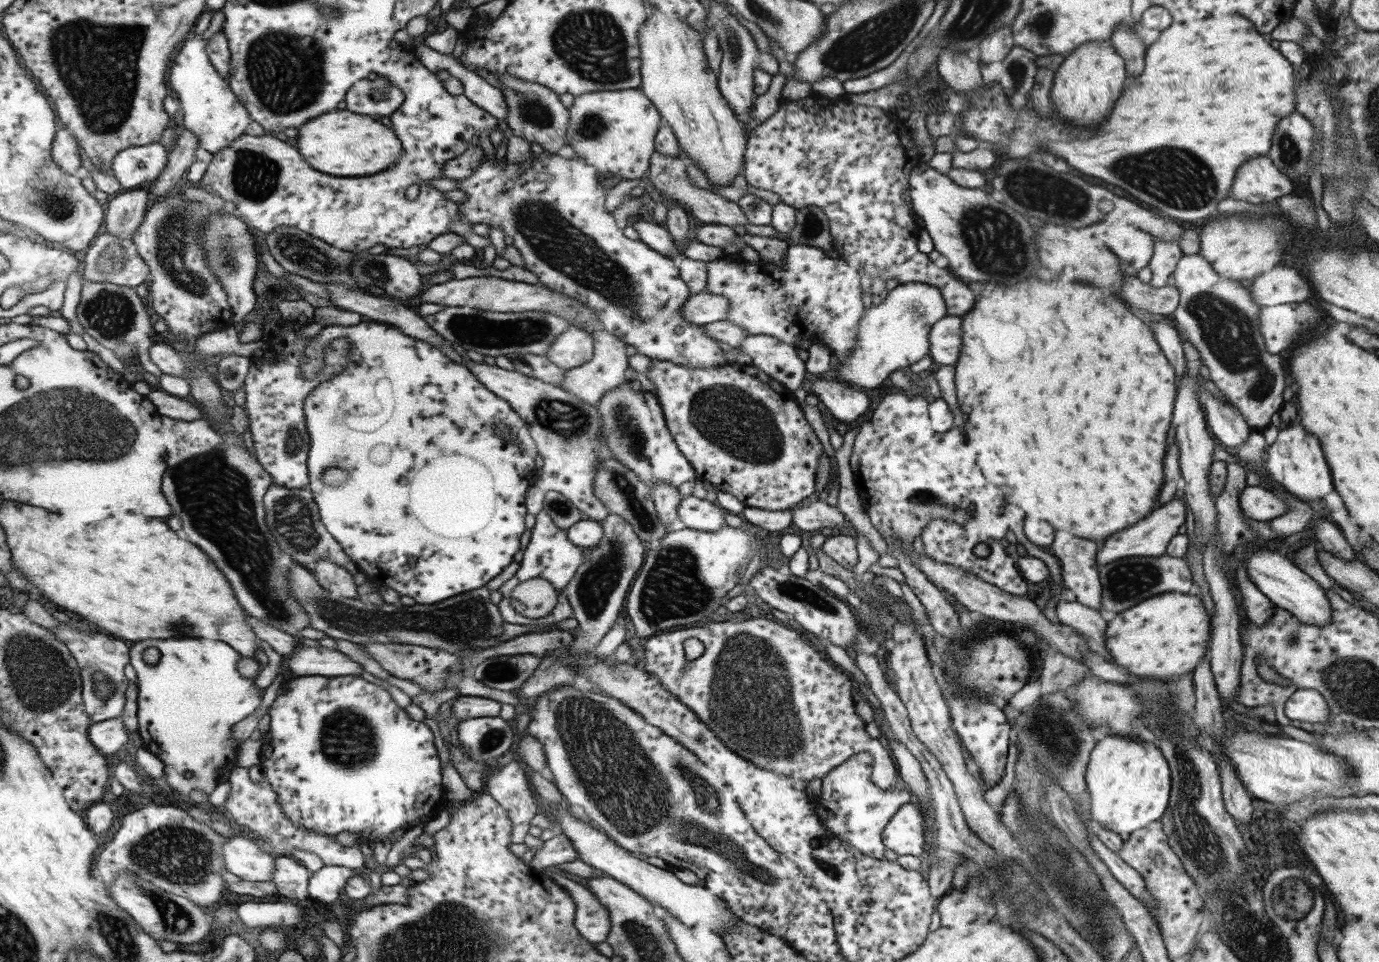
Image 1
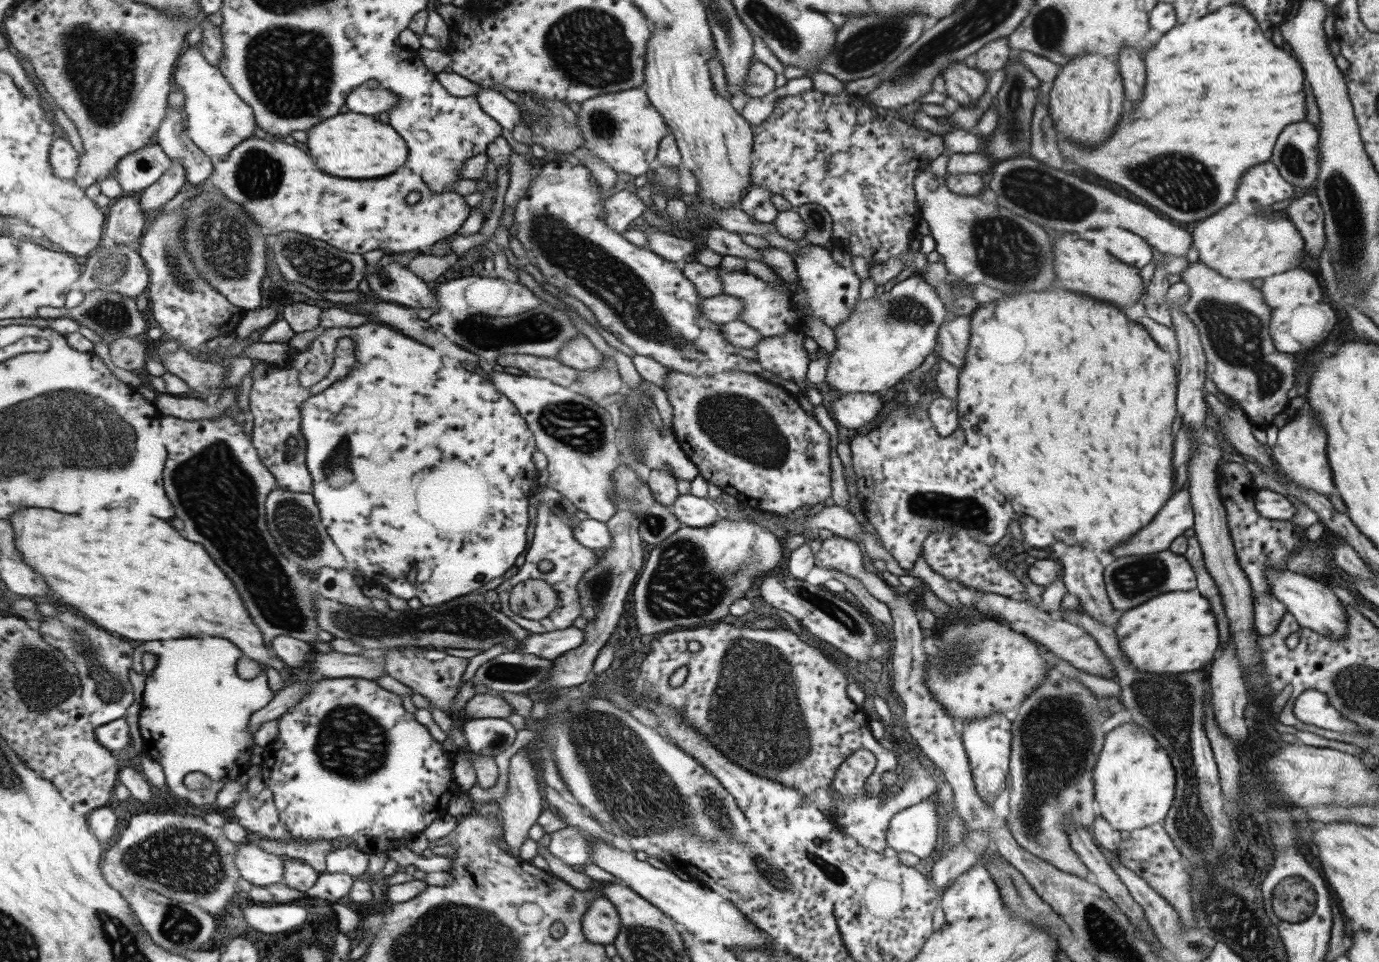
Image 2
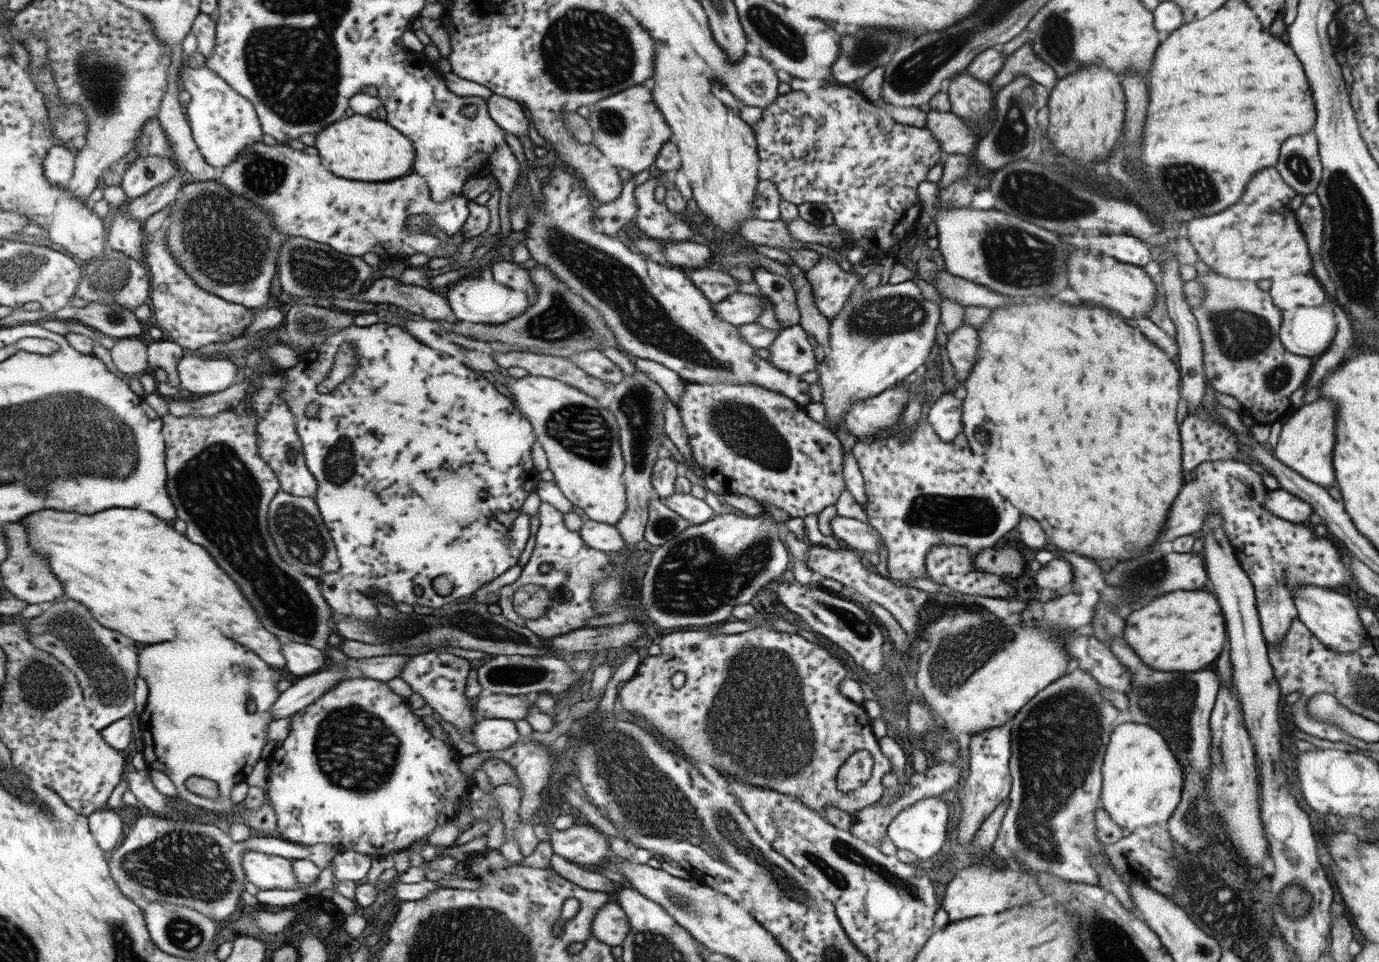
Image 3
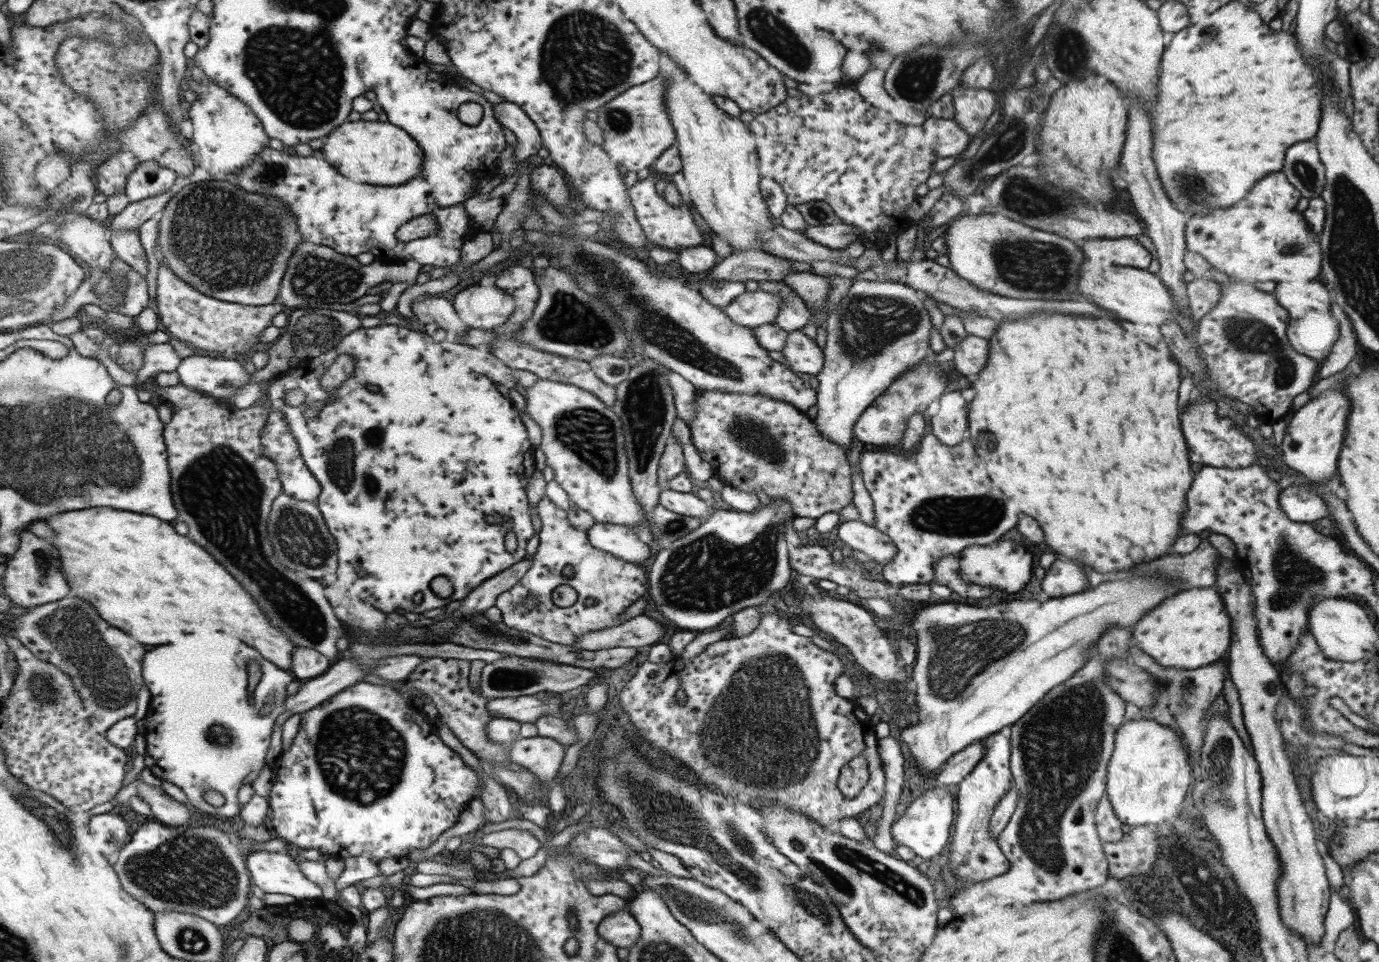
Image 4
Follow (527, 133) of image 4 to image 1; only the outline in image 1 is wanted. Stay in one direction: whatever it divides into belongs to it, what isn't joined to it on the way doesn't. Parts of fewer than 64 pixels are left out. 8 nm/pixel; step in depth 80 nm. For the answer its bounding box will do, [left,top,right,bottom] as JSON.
[417,42,509,123]

